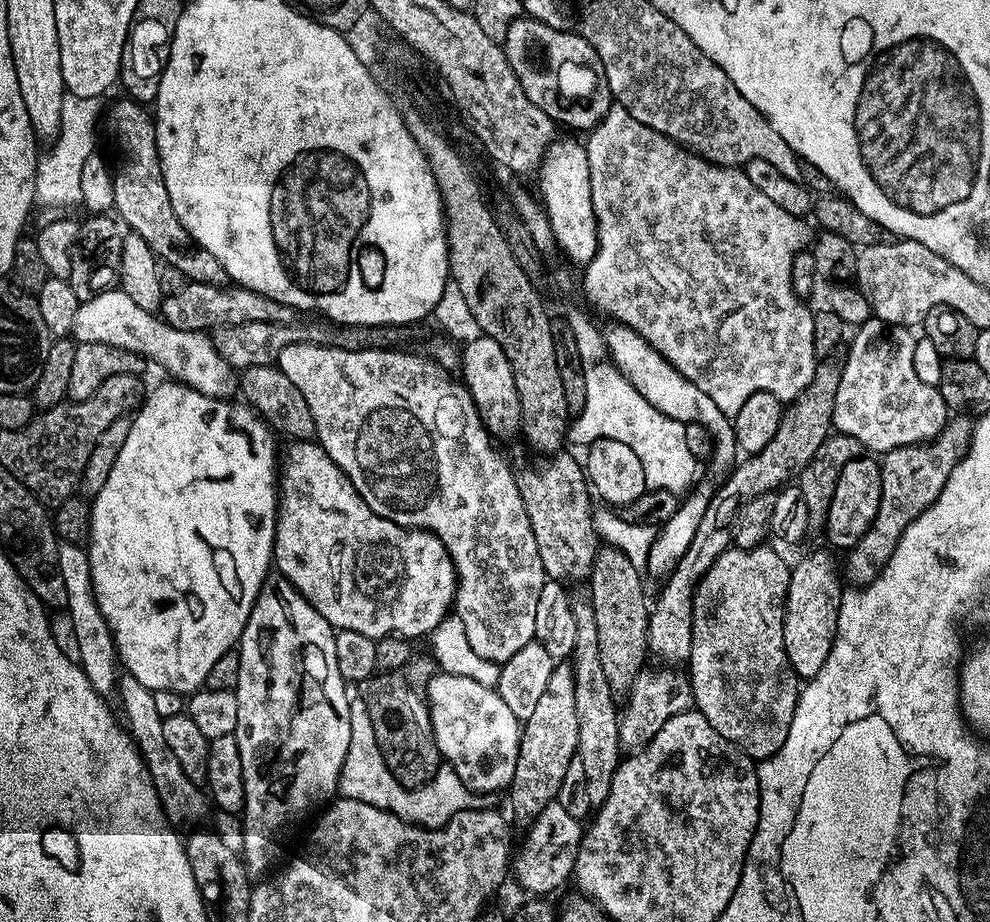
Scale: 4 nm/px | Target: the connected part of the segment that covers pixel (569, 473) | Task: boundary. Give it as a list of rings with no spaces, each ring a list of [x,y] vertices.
[[[568,450],[541,460],[544,461],[533,468],[519,469],[516,485],[518,494],[522,494],[522,506],[526,506],[526,518],[530,518],[530,530],[534,530],[534,542],[538,542],[545,577],[561,582],[587,581],[594,566],[598,537],[592,525],[594,502],[588,498],[590,486],[585,469]]]

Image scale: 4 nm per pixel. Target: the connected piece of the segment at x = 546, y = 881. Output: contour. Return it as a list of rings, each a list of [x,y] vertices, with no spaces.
[[[551,803],[538,814],[538,818],[527,825],[528,833],[524,841],[519,844],[514,852],[514,859],[510,868],[516,872],[516,880],[525,888],[528,894],[546,894],[555,888],[560,888],[564,883],[569,883],[576,866],[576,855],[580,849],[582,839],[581,821],[570,818],[570,813],[558,803]]]

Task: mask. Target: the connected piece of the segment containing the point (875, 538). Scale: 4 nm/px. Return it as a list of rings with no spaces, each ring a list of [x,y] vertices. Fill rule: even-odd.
[[[956,414],[949,419],[944,428],[925,444],[911,444],[883,453],[879,461],[882,474],[882,502],[870,530],[852,548],[847,549],[848,561],[842,564],[845,577],[852,579],[856,586],[869,584],[880,571],[884,563],[894,552],[906,526],[914,522],[938,498],[942,486],[950,478],[954,466],[968,451],[972,440],[973,417],[967,414]],[[848,575],[848,576],[847,576]]]

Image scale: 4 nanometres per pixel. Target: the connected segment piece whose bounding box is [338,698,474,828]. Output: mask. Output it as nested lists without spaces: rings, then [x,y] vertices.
[[[362,698],[353,699],[350,703],[350,750],[346,750],[346,762],[342,762],[338,792],[343,799],[361,800],[370,806],[378,806],[399,820],[418,824],[421,828],[442,828],[457,812],[471,809],[474,804],[474,793],[447,766],[441,767],[429,784],[423,784],[420,788],[403,788],[392,777],[392,771],[382,758],[374,738],[374,726],[370,726],[366,702]]]

